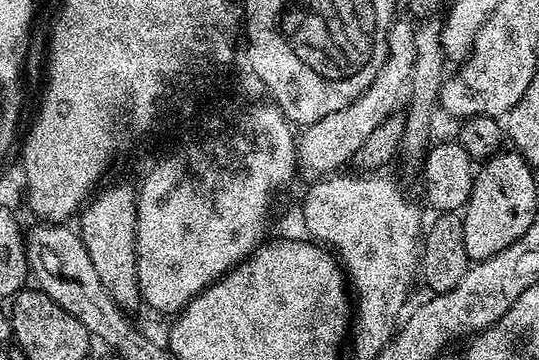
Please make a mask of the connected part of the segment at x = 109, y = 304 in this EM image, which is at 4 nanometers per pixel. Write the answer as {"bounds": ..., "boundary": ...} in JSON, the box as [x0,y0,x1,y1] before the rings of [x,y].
{"bounds":[24,224,134,344],"boundary":[[[37,224],[24,235],[26,260],[32,281],[59,308],[71,312],[83,328],[98,343],[104,344],[108,338],[115,336],[119,330],[130,330],[134,321],[115,304],[111,292],[99,280],[95,267],[91,265],[91,256],[87,256],[87,248],[83,244],[80,233],[69,224]]]}

